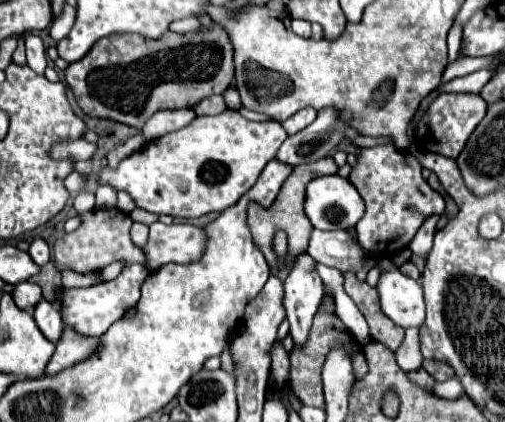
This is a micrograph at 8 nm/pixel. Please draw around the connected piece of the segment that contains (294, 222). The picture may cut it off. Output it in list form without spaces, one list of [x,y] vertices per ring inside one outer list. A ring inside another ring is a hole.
[[[329,156],[323,158],[323,160],[315,160],[311,164],[299,164],[299,166],[293,168],[289,178],[281,186],[281,192],[279,192],[277,200],[269,208],[263,208],[255,202],[251,202],[247,206],[247,224],[251,228],[251,236],[255,240],[255,246],[259,246],[259,250],[263,252],[269,268],[271,268],[271,264],[275,264],[275,252],[271,252],[271,236],[275,234],[275,228],[283,228],[283,232],[287,232],[287,268],[291,268],[291,260],[295,260],[297,254],[303,254],[307,250],[307,240],[309,240],[309,234],[311,234],[313,226],[307,220],[307,216],[303,216],[305,188],[313,178],[335,174],[335,172],[337,172],[337,166],[335,166],[333,158],[329,158]]]

